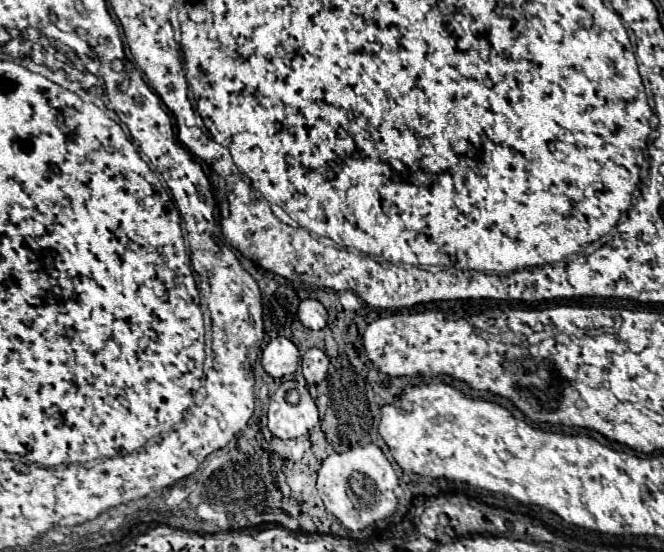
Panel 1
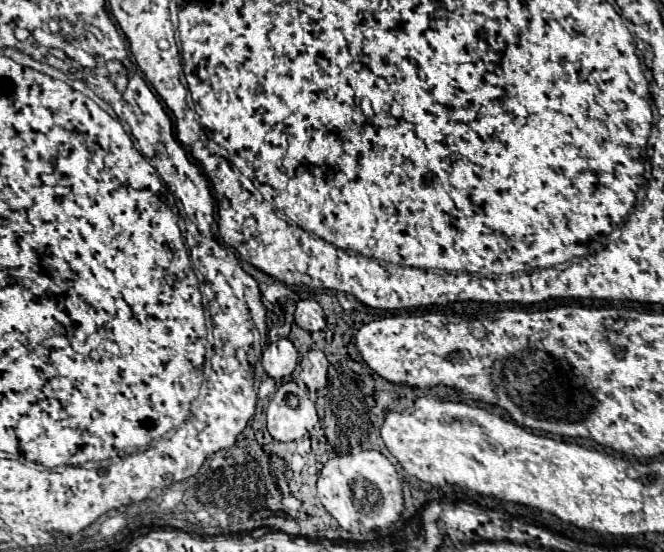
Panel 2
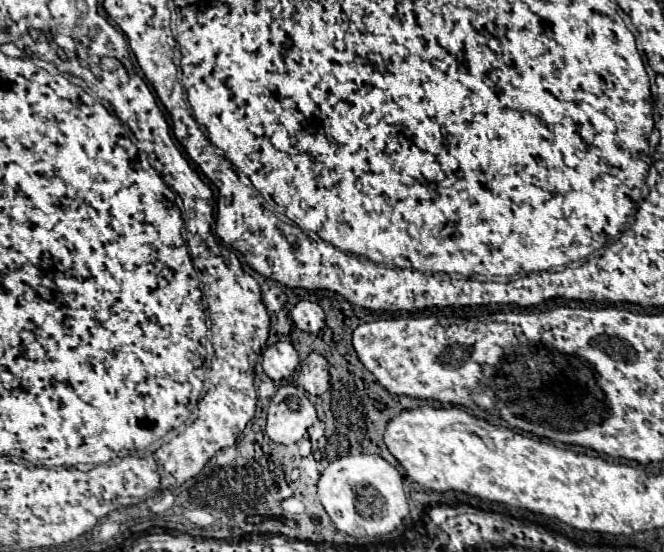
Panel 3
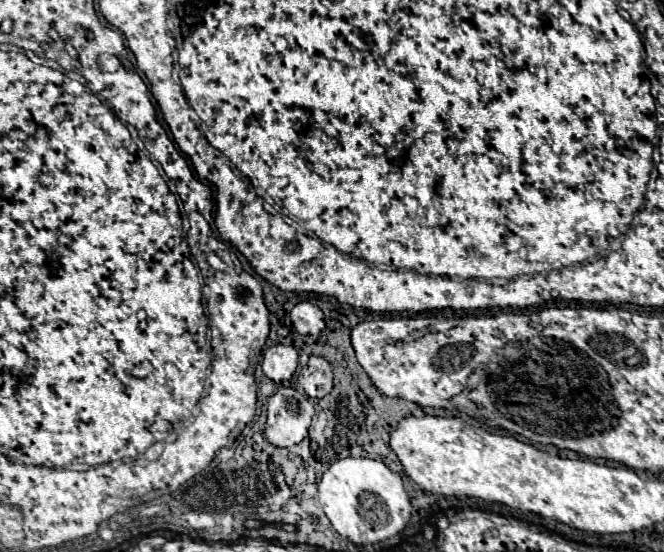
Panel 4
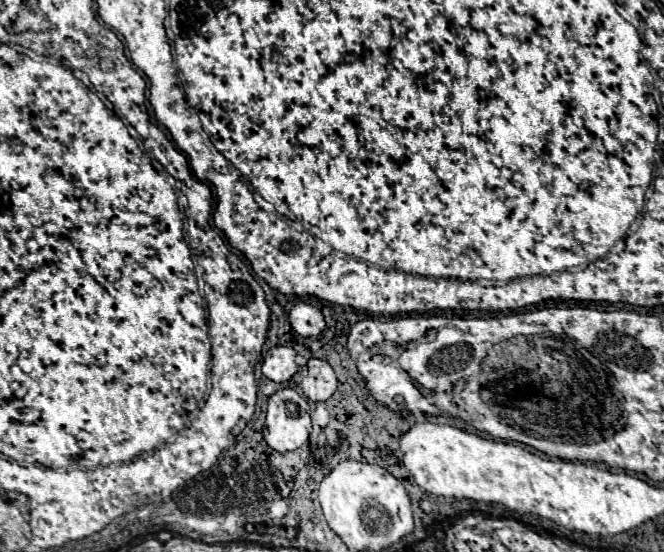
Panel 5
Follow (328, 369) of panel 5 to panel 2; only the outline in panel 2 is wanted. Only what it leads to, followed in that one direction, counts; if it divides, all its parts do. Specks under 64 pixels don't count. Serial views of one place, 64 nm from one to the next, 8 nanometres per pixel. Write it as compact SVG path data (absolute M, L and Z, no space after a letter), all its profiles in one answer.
M310 350L302 362L302 372L300 372L300 378L304 380L304 384L310 388L310 390L320 390L326 386L326 374L328 374L328 360L326 360L326 354L322 350Z

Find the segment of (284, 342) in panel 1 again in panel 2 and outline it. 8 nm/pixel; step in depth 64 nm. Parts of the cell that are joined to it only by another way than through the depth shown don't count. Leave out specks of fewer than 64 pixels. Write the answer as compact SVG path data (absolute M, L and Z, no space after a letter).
M278 338L270 342L262 354L262 366L274 380L288 378L298 364L298 350L288 338Z

